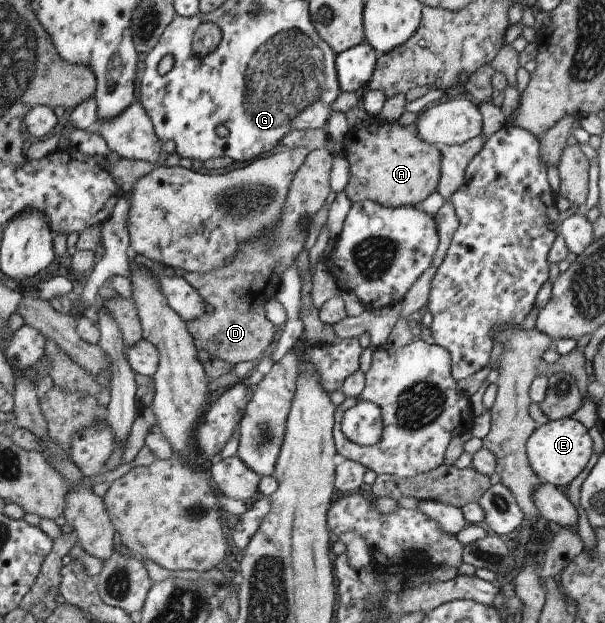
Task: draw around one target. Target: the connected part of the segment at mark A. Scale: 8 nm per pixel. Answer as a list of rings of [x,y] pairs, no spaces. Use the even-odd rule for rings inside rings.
[[[367,117],[358,129],[353,127],[346,131],[341,146],[349,164],[349,178],[344,192],[351,203],[368,200],[389,208],[415,207],[436,189],[440,173],[440,151],[435,150],[433,144],[419,140],[417,126],[413,123],[399,126],[397,121],[381,123]]]

